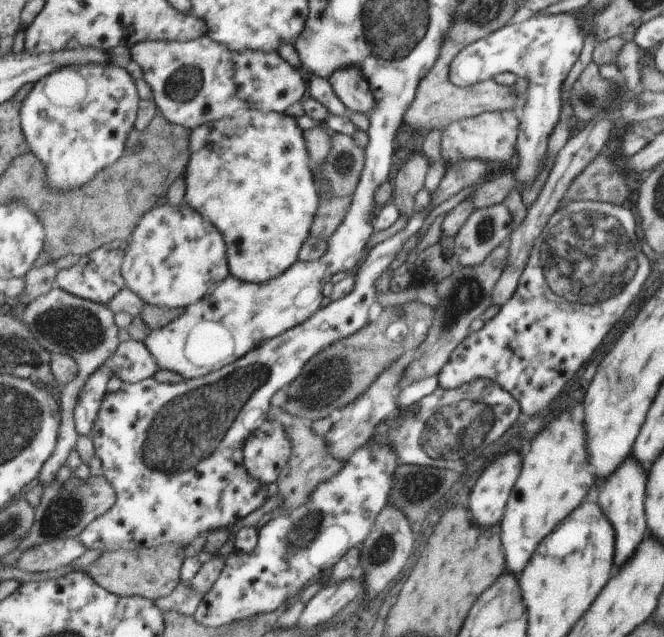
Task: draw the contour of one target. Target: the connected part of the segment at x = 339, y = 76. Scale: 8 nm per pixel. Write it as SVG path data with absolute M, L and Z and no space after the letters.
M338 69L328 80L348 112L362 112L370 116L375 109L375 97L360 69Z

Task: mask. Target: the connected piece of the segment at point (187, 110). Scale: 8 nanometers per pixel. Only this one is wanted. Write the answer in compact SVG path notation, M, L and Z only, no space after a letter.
M210 35L188 41L148 41L131 48L132 59L144 70L144 79L150 84L154 100L162 113L170 122L187 126L194 130L212 121L226 117L234 117L243 110L260 109L278 111L284 114L288 106L302 100L306 92L306 84L298 70L294 70L278 51L235 51L228 45L218 42Z

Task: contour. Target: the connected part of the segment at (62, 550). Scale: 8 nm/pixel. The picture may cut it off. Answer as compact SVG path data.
M81 538L58 539L24 550L15 566L30 572L48 572L60 566L70 566L86 552L88 547Z

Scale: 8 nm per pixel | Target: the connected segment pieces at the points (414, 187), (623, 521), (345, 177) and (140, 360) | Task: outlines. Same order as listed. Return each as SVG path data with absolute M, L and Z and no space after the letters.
M412 152L411 158L403 164L393 182L392 202L399 207L400 214L409 218L414 214L415 196L424 189L427 159Z
M634 458L628 462L628 466L624 466L624 470L620 470L620 474L616 474L616 478L608 478L608 482L596 486L600 506L604 506L604 510L608 510L608 518L616 522L616 562L620 564L634 554L638 542L642 542L648 530L644 516L644 486L646 470Z
M330 132L331 149L322 166L322 176L332 187L332 198L352 196L364 166L364 150L360 150L351 136Z
M130 339L120 345L111 361L123 382L137 383L156 376L163 368L144 341Z

